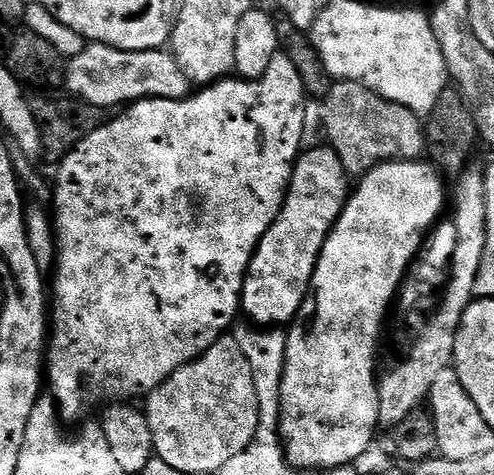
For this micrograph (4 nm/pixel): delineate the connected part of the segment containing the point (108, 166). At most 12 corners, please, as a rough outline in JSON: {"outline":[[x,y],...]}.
{"outline":[[275,53],[52,185],[63,422],[235,324],[304,149]]}

